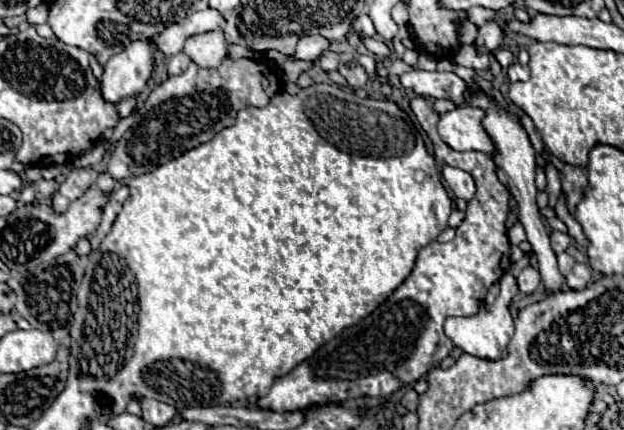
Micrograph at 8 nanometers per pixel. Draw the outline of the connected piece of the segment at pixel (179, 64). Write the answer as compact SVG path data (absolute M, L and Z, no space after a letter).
M185 53L173 55L173 57L169 59L169 65L167 65L169 75L179 75L179 73L183 73L183 71L189 67L189 63L191 63L191 59L189 59Z

